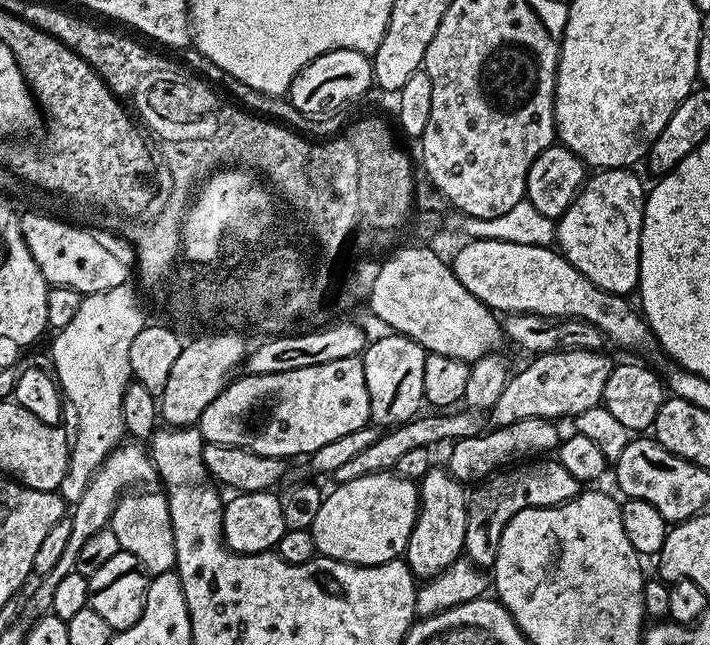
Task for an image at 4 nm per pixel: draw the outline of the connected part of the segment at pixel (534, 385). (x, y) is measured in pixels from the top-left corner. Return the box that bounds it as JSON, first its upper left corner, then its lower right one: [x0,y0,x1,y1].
[490,348,613,428]

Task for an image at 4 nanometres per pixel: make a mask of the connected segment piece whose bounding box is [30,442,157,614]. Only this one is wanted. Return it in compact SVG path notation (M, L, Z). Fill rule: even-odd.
M121 442L112 449L112 453L92 473L86 490L82 490L80 497L71 505L70 539L66 542L66 550L62 550L57 564L54 565L54 570L50 570L45 576L39 577L36 592L33 594L30 603L31 610L34 610L33 613L44 614L51 609L52 595L58 586L58 582L62 582L62 578L66 578L66 574L76 571L78 550L82 550L82 545L93 534L98 534L98 530L109 527L116 504L120 501L122 493L125 490L135 489L137 486L147 485L144 484L147 480L155 481L156 479L156 468L152 464L152 458L147 447L136 442Z

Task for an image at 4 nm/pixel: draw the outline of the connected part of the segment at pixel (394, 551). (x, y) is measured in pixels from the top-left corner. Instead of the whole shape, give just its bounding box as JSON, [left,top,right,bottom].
[310,471,420,566]

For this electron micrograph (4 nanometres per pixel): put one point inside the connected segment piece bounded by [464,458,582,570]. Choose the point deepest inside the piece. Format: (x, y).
(535, 482)

